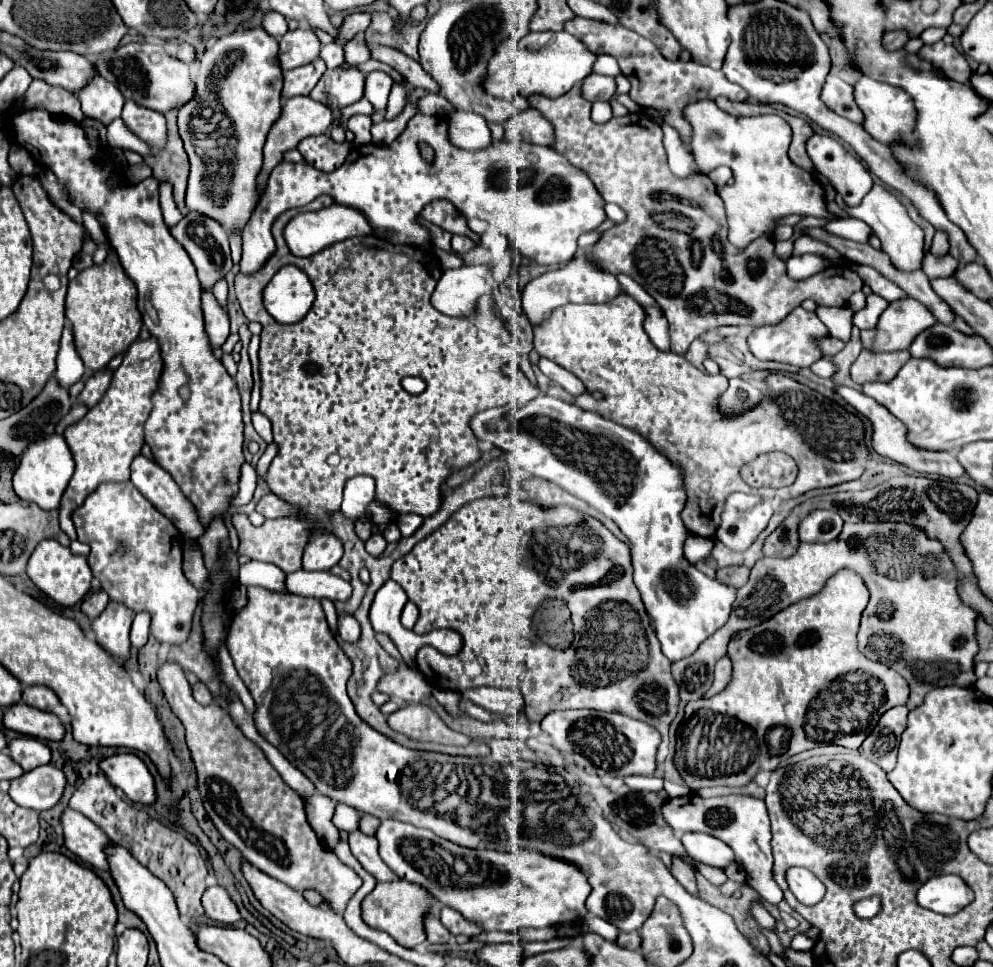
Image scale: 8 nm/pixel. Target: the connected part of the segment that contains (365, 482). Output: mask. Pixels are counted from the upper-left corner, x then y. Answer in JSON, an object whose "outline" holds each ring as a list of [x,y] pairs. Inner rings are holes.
{"outline":[[[354,476],[346,482],[342,514],[356,522],[366,516],[368,504],[374,500],[374,478],[370,476]]]}

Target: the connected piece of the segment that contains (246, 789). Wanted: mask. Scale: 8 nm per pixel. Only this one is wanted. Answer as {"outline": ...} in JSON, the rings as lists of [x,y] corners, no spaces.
{"outline":[[[162,662],[158,668],[158,682],[160,682],[164,696],[170,702],[172,710],[176,712],[176,716],[182,720],[182,724],[186,728],[186,742],[188,742],[188,748],[192,752],[192,760],[194,760],[194,766],[198,772],[198,788],[200,788],[200,794],[204,800],[204,808],[206,808],[208,816],[212,818],[214,826],[218,828],[218,832],[222,834],[222,838],[226,842],[230,842],[232,846],[236,846],[242,852],[242,856],[252,866],[260,868],[264,874],[288,884],[290,888],[294,888],[298,892],[308,890],[308,888],[318,890],[322,894],[322,898],[330,902],[330,908],[336,910],[338,914],[342,914],[348,900],[362,886],[362,880],[352,868],[348,868],[344,862],[340,862],[336,854],[328,852],[320,844],[314,830],[306,822],[304,800],[282,782],[280,774],[270,766],[264,752],[254,742],[250,742],[240,732],[238,726],[234,726],[234,720],[228,716],[228,712],[224,708],[220,708],[218,704],[202,706],[194,700],[190,684],[188,684],[186,674],[180,664]]]}

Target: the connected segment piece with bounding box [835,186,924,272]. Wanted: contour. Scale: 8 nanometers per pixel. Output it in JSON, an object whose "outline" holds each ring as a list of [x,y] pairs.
{"outline":[[[874,186],[862,200],[862,204],[856,207],[848,207],[838,192],[836,192],[835,202],[852,218],[864,220],[874,234],[880,238],[882,242],[882,250],[890,256],[890,262],[894,264],[894,268],[898,268],[900,272],[916,272],[922,268],[922,258],[924,258],[924,232],[920,226],[916,226],[908,214],[904,204],[890,194],[886,188],[882,186]]]}

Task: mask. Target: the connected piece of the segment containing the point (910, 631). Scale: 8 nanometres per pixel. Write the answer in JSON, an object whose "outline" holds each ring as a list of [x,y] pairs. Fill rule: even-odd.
{"outline":[[[860,522],[844,524],[840,536],[828,544],[802,542],[792,558],[758,560],[750,572],[750,580],[736,592],[728,622],[714,636],[704,640],[690,658],[672,664],[672,676],[680,688],[680,700],[700,700],[710,686],[712,690],[708,696],[726,688],[726,682],[730,680],[730,664],[724,664],[728,662],[724,654],[730,638],[740,630],[762,624],[788,608],[788,604],[818,594],[826,580],[842,568],[854,570],[870,590],[870,604],[864,608],[860,620],[858,650],[870,660],[906,676],[912,688],[910,702],[906,704],[910,710],[916,708],[932,688],[950,684],[974,686],[976,612],[960,602],[956,592],[956,572],[944,548],[908,524]]]}

